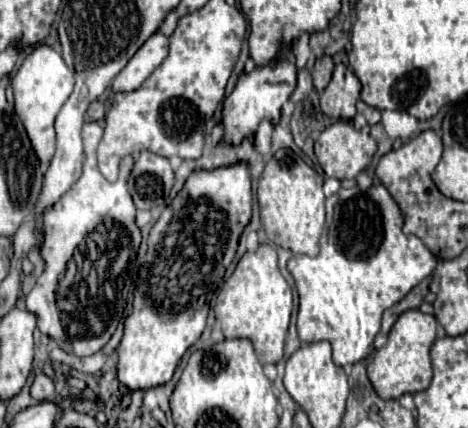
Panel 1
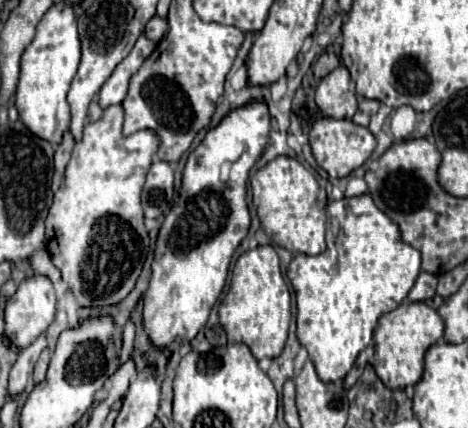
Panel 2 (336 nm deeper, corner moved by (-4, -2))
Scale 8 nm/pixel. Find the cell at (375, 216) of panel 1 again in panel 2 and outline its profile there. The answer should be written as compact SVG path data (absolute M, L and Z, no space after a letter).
M366 193L366 195L358 195L358 197L350 199L350 201L352 201L352 203L350 203L350 209L352 209L350 213L356 213L356 215L350 215L350 217L344 221L346 225L340 227L340 233L338 233L338 237L336 237L334 251L332 251L332 253L326 251L326 253L320 253L320 255L316 255L316 257L312 257L312 255L296 255L296 257L290 261L290 265L288 265L288 279L290 279L290 283L292 283L294 291L296 291L298 341L302 343L302 347L306 347L306 351L308 351L308 355L310 355L314 367L316 367L316 373L318 373L320 379L326 381L326 383L328 383L328 381L338 381L338 379L344 379L344 377L346 377L346 373L348 373L348 371L352 369L352 365L356 363L358 353L360 353L366 345L370 345L370 341L372 341L372 337L374 337L374 329L376 329L376 325L378 325L378 319L380 319L382 315L394 311L394 309L406 299L408 291L412 289L412 285L414 285L414 281L416 281L416 277L418 277L418 273L420 273L420 251L416 251L412 245L408 245L408 243L402 241L398 225L396 225L384 211L380 211L380 209L374 205L372 197Z

